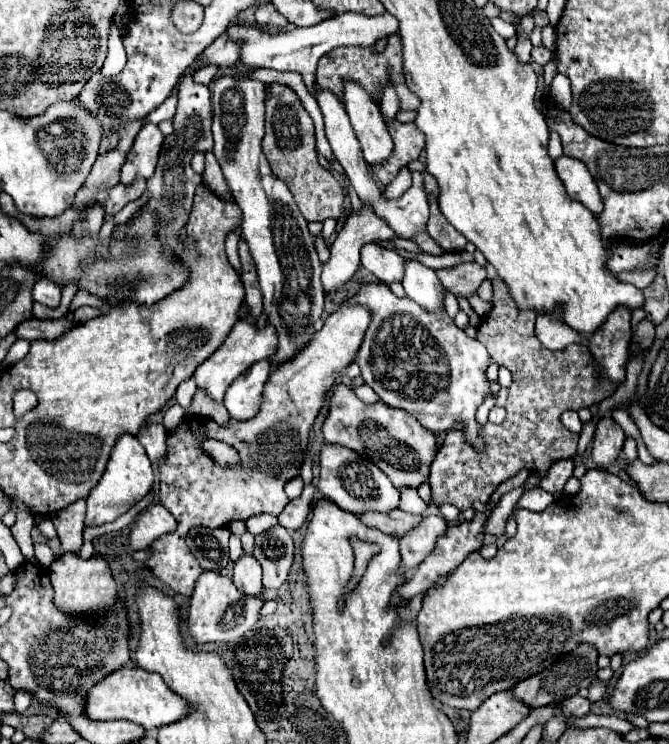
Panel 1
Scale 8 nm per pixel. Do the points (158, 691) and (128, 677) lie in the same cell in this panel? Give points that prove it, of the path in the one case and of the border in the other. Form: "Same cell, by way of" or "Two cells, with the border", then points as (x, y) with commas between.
Same cell, by way of (125, 689)

